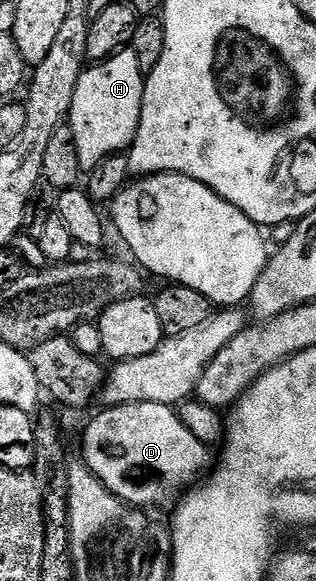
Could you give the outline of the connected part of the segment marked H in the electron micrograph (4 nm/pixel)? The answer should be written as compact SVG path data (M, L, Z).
M130 47L108 57L105 61L89 64L74 87L74 99L66 118L72 129L81 170L98 167L107 157L132 148L142 119L142 99L146 75L138 67L138 55Z

